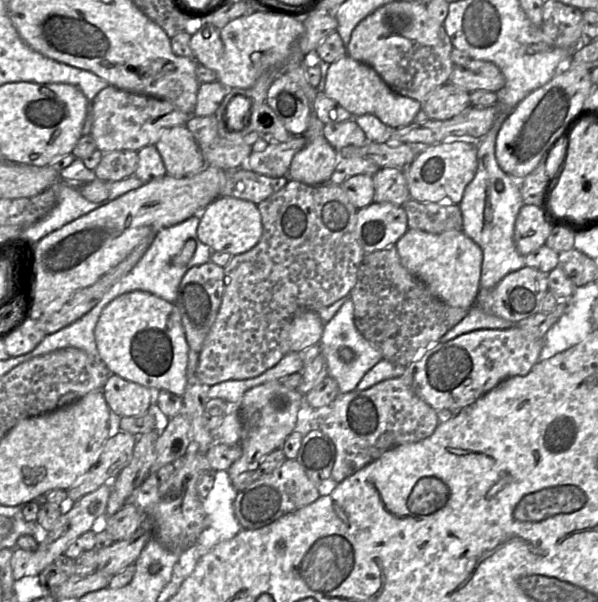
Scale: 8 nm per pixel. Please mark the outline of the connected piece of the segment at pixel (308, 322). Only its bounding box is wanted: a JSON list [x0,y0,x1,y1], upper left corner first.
[289,311,324,352]

